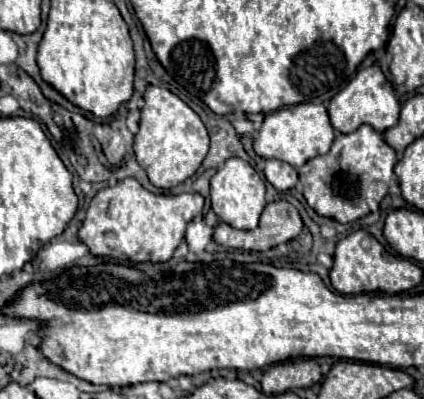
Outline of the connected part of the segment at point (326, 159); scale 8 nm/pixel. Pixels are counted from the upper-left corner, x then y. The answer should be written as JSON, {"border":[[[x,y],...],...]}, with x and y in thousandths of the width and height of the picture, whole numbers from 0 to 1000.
{"border":[[[849,316],[830,336],[792,336],[774,386],[736,396],[703,426],[712,486],[726,516],[755,541],[774,541],[807,561],[835,556],[873,531],[892,531],[901,496],[915,486],[920,456],[934,456],[934,411],[939,391],[929,371],[910,361],[901,331],[877,316]]]}

